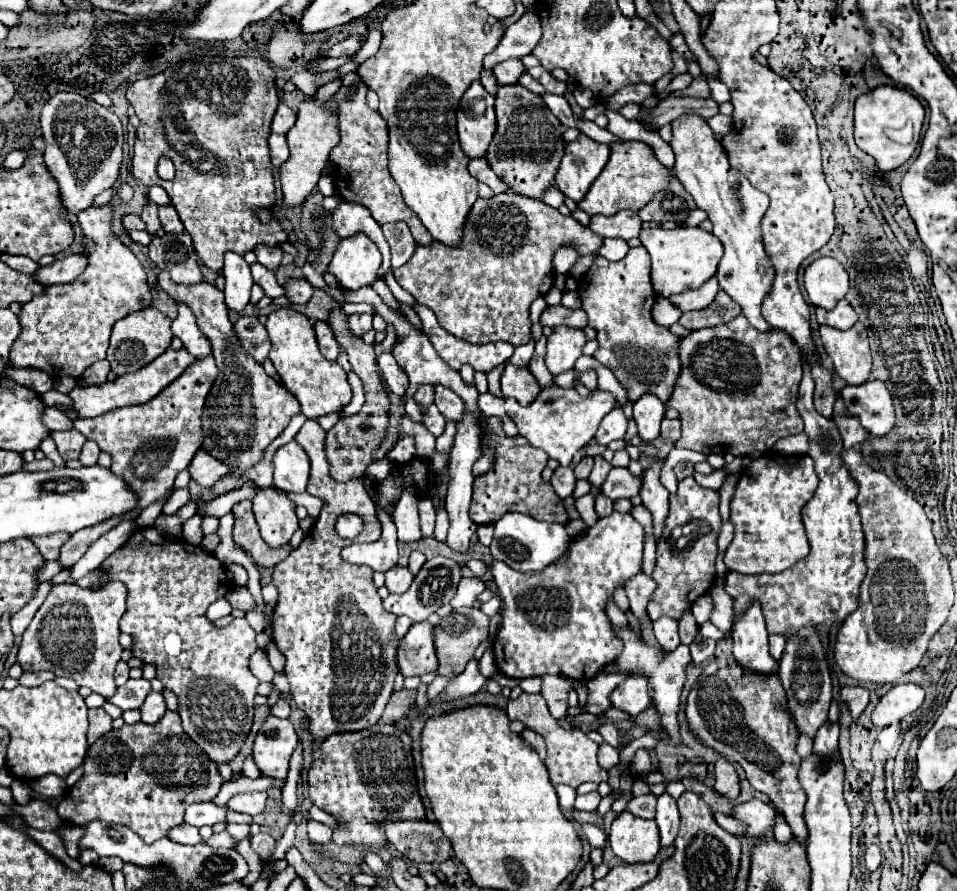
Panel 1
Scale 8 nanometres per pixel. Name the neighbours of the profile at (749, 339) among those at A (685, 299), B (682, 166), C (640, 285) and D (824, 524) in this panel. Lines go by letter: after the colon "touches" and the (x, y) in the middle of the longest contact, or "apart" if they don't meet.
A: apart
B: touches (754, 326)
C: touches (680, 371)
D: touches (797, 393)

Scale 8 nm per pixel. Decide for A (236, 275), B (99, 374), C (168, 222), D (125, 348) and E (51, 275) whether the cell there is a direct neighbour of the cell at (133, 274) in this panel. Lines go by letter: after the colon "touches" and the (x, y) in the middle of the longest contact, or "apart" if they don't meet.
A: apart
B: touches (90, 366)
C: apart
D: touches (116, 322)
E: touches (75, 277)

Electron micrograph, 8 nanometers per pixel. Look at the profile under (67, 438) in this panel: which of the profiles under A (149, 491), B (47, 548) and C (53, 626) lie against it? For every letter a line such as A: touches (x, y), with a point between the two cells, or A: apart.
A: touches (80, 432)
B: apart
C: apart

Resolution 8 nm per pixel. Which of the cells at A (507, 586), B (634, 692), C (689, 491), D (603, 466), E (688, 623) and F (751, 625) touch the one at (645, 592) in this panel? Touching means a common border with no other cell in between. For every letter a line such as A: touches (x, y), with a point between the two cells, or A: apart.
A: touches (632, 576)
B: apart
C: touches (651, 596)
D: apart
E: apart
F: apart

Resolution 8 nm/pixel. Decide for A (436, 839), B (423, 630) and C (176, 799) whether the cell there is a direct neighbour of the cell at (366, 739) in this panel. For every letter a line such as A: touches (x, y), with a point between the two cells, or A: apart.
A: touches (393, 819)
B: apart
C: apart

